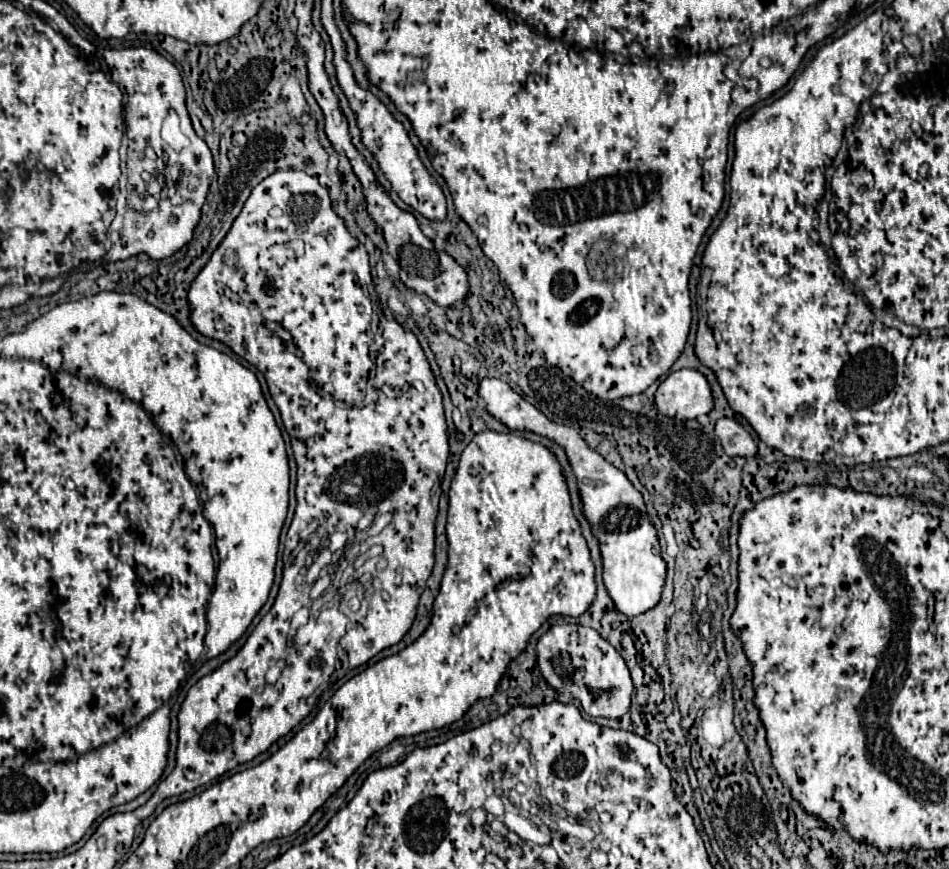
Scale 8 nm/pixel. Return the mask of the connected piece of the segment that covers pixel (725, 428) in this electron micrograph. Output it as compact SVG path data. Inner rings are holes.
M718 419L716 421L716 437L720 439L726 455L730 457L756 457L758 447L752 435L734 419Z

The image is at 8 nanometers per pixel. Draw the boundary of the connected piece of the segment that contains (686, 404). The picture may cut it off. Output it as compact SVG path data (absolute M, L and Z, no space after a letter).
M680 369L670 373L656 391L656 407L660 413L668 417L678 417L678 419L696 419L698 415L708 415L714 407L714 397L712 389L708 385L708 379L694 369Z

